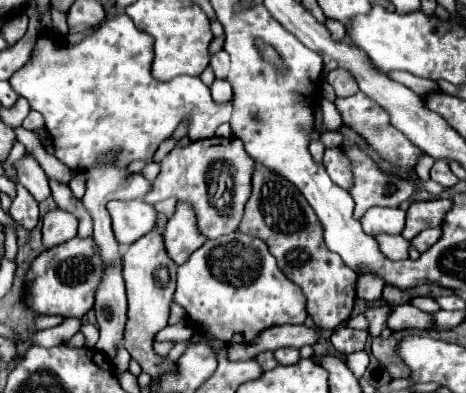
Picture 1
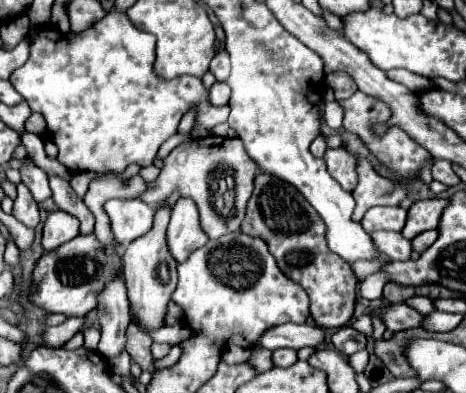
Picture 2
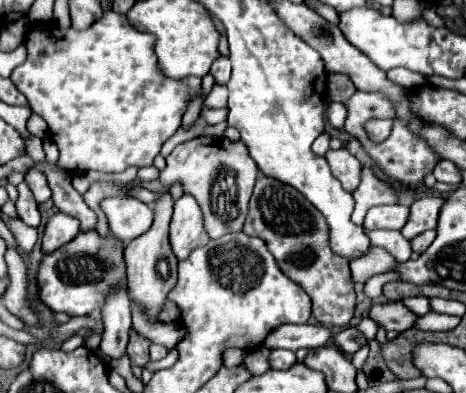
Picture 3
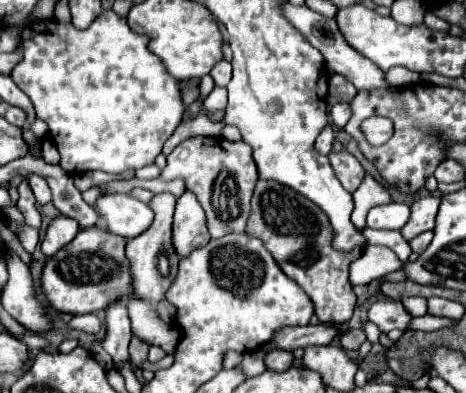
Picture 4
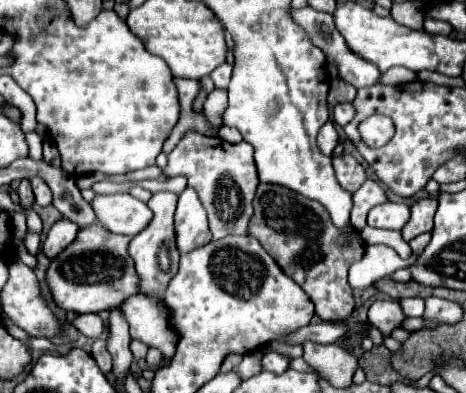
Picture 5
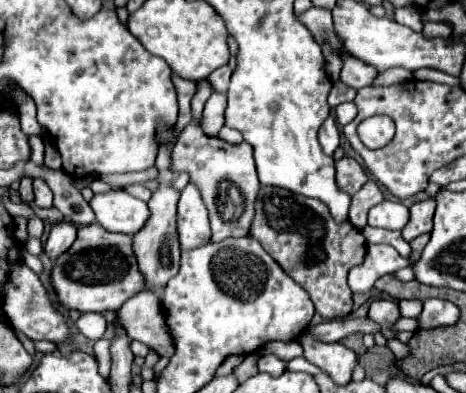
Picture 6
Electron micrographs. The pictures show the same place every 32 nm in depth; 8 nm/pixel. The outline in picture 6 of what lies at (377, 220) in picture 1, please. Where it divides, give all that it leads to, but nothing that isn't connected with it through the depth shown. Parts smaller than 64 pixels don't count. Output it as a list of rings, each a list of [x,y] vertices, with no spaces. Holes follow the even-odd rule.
[[[384,200],[382,204],[378,204],[370,210],[368,224],[386,228],[386,230],[402,230],[404,224],[408,222],[408,218],[410,218],[410,212],[404,204]]]

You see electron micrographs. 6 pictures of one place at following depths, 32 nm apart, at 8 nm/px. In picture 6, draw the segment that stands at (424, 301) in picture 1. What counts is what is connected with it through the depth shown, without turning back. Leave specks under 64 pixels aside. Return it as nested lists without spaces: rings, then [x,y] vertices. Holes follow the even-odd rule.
[[[400,300],[400,314],[404,318],[416,318],[422,312],[422,302],[420,300]]]

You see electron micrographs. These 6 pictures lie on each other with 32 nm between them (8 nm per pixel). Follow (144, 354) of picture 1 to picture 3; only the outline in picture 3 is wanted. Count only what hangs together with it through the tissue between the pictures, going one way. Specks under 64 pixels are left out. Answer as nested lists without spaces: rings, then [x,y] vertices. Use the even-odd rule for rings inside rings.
[[[170,194],[160,196],[160,200],[154,200],[154,224],[150,226],[148,232],[132,240],[124,248],[124,258],[128,266],[128,294],[132,302],[140,302],[146,306],[146,312],[152,318],[158,318],[160,306],[164,304],[168,292],[176,284],[176,256],[172,254],[172,248],[168,244],[168,226],[172,218],[172,208],[174,208],[174,198]],[[134,330],[130,332],[130,342],[128,342],[128,356],[134,364],[138,366],[146,366],[146,362],[150,360],[148,358],[148,348],[150,348],[150,342],[142,336],[138,336]]]

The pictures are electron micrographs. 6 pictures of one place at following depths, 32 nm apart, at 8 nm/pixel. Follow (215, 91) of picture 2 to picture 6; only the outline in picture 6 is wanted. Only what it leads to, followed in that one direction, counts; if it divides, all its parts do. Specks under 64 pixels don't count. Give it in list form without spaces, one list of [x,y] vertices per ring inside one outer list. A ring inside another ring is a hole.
[[[214,92],[204,106],[204,114],[202,114],[202,122],[200,122],[204,134],[218,136],[218,132],[224,126],[224,110],[226,110],[226,94]]]

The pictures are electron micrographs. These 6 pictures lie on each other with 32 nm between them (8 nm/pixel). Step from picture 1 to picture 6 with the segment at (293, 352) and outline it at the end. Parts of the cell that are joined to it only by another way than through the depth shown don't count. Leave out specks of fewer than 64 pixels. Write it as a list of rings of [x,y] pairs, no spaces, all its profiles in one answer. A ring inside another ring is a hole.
[[[268,354],[268,356],[260,356],[258,360],[258,372],[266,372],[270,376],[280,376],[286,368],[286,362],[282,362],[280,358]]]

